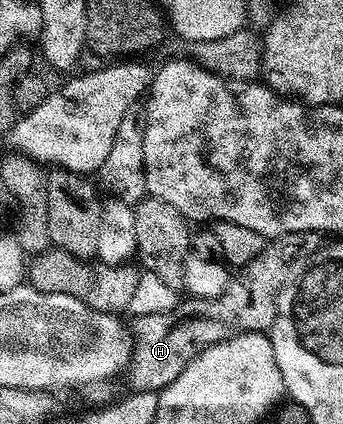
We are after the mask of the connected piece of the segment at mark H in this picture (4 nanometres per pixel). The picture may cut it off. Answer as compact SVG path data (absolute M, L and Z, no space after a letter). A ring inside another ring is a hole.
M314 232L277 236L265 243L261 253L229 279L224 292L217 297L192 296L181 299L174 310L166 314L135 317L131 321L133 324L130 324L132 360L126 369L129 389L133 393L159 393L160 389L174 382L182 370L186 370L194 357L212 344L229 340L243 332L267 333L276 317L276 300L289 283L288 271L296 260L296 248L304 247L305 253L311 254L318 247L316 240L318 236Z

